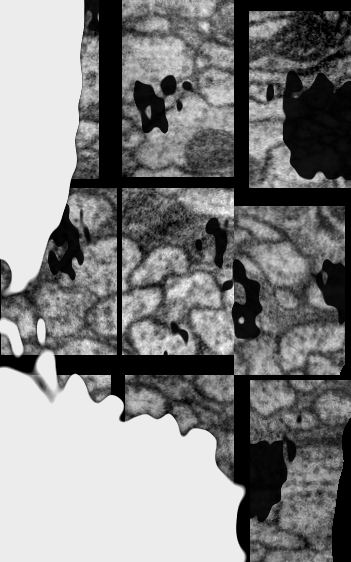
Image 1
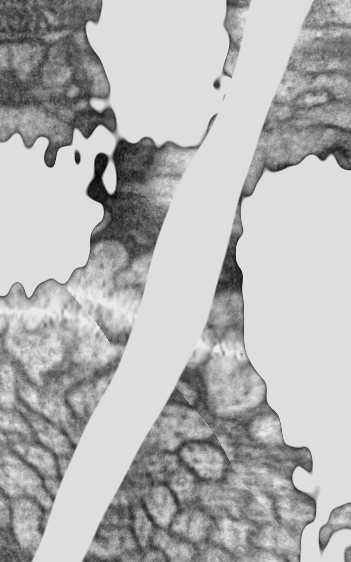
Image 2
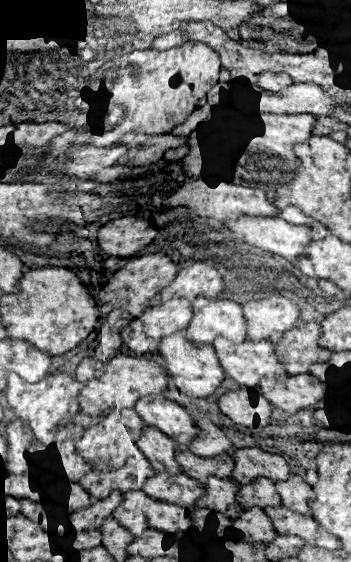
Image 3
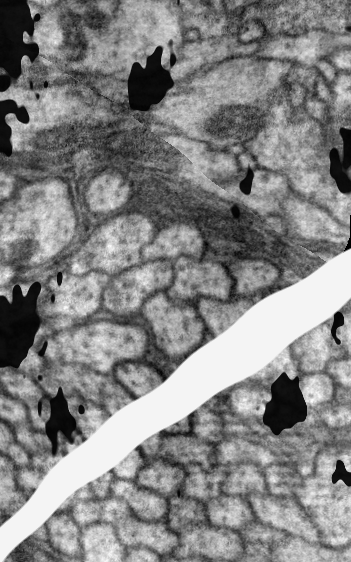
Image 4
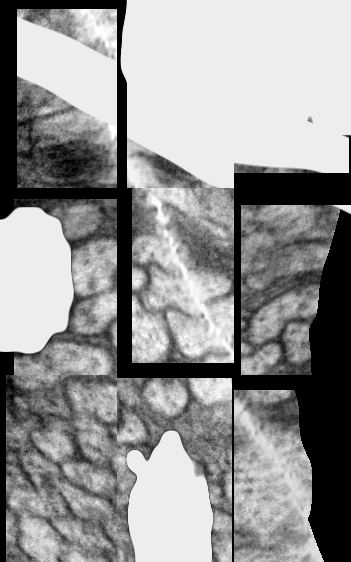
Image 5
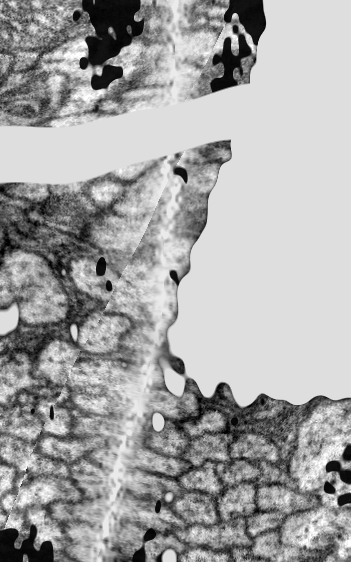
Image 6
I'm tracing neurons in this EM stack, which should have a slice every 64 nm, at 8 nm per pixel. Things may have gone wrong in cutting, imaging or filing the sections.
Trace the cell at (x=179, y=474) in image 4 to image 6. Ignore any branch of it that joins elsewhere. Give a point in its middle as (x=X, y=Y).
(x=146, y=460)

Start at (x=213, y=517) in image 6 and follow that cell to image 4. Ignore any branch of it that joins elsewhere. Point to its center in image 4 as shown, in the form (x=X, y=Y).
(x=182, y=511)

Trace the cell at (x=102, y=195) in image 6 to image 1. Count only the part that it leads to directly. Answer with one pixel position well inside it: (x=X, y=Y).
(x=132, y=139)

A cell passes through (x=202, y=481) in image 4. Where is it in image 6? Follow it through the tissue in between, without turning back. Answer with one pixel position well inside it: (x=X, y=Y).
(x=203, y=479)

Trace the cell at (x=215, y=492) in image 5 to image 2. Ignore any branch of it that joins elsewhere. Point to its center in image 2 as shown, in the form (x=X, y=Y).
(x=297, y=512)

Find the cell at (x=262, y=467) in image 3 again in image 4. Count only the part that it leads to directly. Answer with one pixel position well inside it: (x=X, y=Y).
(x=234, y=449)

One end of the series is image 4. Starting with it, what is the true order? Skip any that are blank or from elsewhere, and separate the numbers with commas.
4, 2, 3, 1, 5, 6

